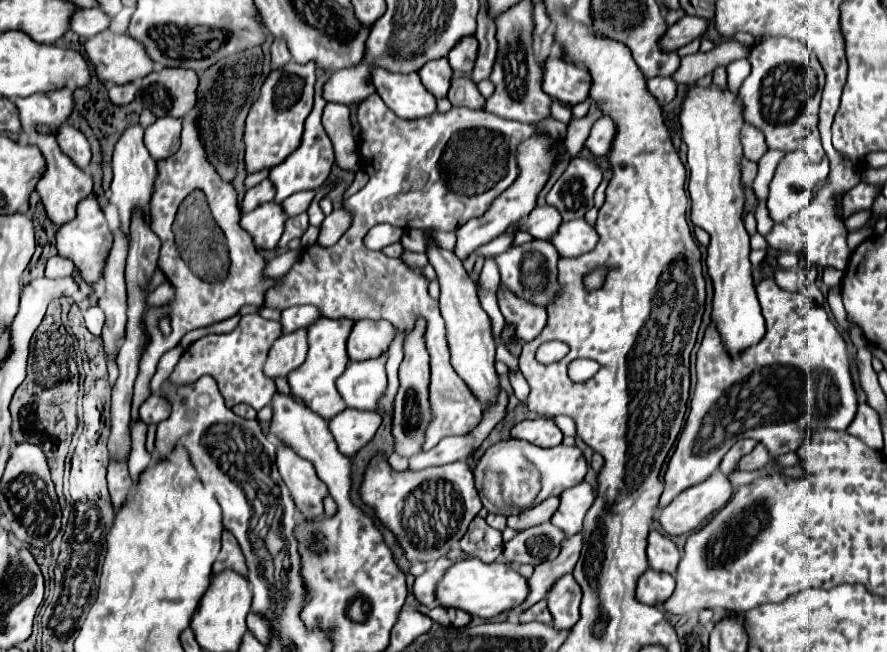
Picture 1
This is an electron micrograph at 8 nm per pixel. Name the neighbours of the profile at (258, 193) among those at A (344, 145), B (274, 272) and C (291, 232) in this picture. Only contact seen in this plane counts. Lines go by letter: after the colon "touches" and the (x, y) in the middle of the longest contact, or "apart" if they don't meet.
A: apart
B: apart
C: apart

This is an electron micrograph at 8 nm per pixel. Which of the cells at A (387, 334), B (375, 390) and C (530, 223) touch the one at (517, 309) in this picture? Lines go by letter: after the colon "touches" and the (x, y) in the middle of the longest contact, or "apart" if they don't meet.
A: apart
B: apart
C: apart

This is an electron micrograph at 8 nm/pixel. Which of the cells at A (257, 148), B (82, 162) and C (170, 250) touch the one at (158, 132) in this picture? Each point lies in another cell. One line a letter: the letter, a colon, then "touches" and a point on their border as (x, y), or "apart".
A: apart
B: apart
C: touches (179, 146)

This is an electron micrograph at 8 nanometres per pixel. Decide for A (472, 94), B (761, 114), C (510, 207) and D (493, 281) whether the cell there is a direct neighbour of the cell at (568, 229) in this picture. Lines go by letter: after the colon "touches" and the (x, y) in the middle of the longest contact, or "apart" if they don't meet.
A: apart
B: apart
C: apart
D: apart

